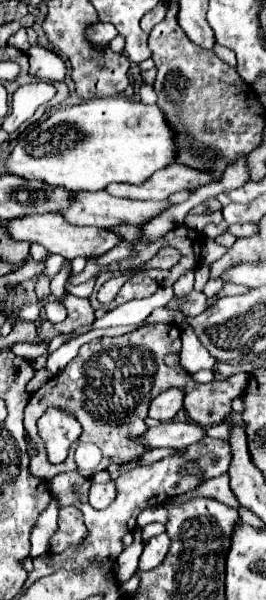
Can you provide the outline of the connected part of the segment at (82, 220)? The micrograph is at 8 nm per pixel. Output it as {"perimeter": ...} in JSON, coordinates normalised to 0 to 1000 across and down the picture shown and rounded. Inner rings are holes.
{"perimeter":[[[293,318],[271,332],[263,342],[248,348],[226,352],[226,358],[271,372],[271,375],[331,375],[331,378],[376,378],[376,382],[406,382],[429,375],[459,375],[459,372],[556,372],[571,365],[586,365],[624,345],[639,345],[632,335],[617,338],[571,338],[571,335],[489,335],[489,332],[444,332],[406,325],[398,318]]]}

